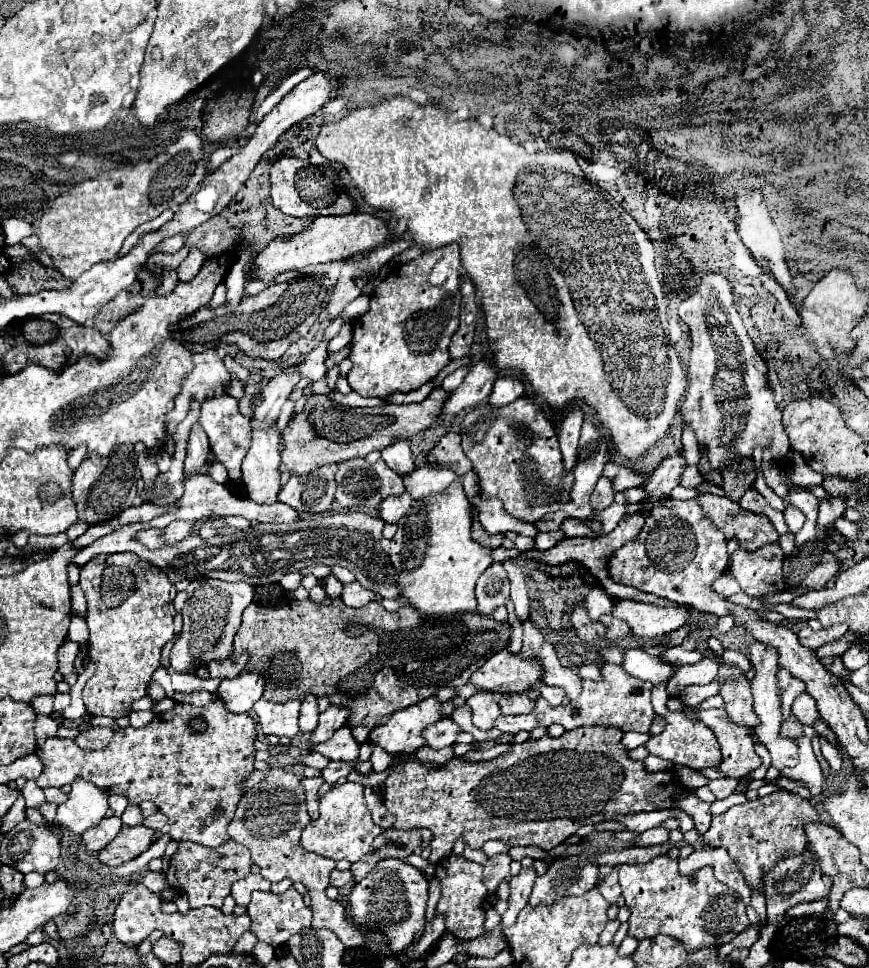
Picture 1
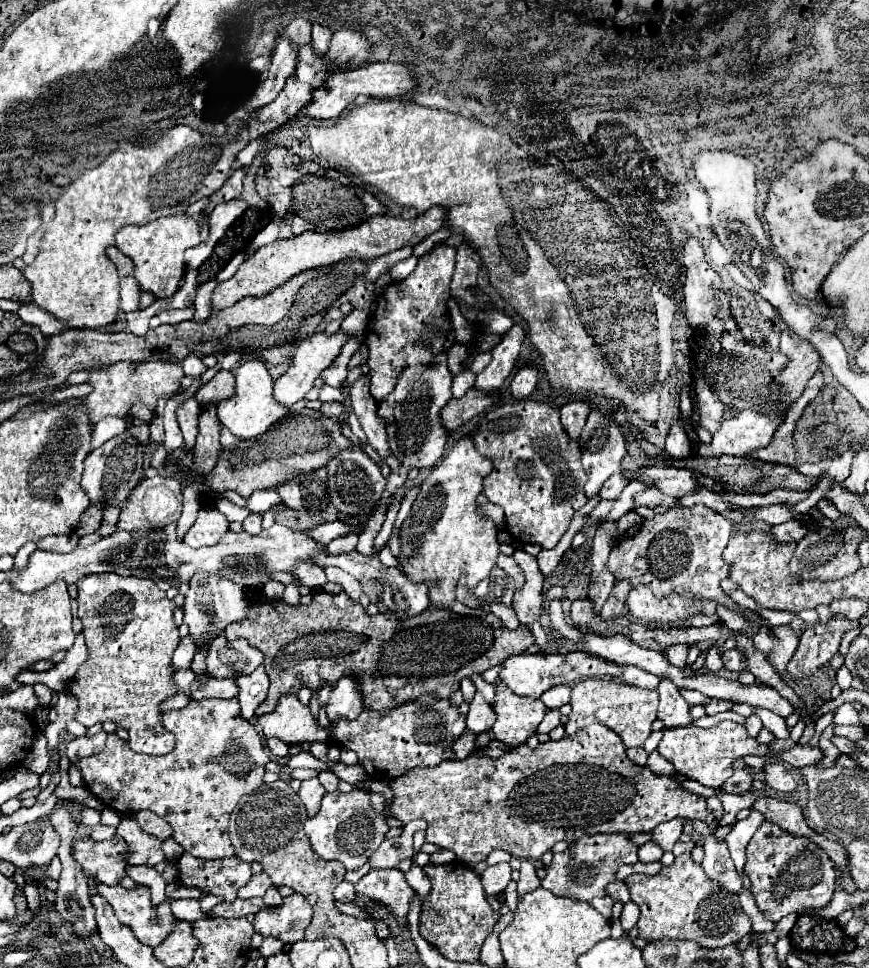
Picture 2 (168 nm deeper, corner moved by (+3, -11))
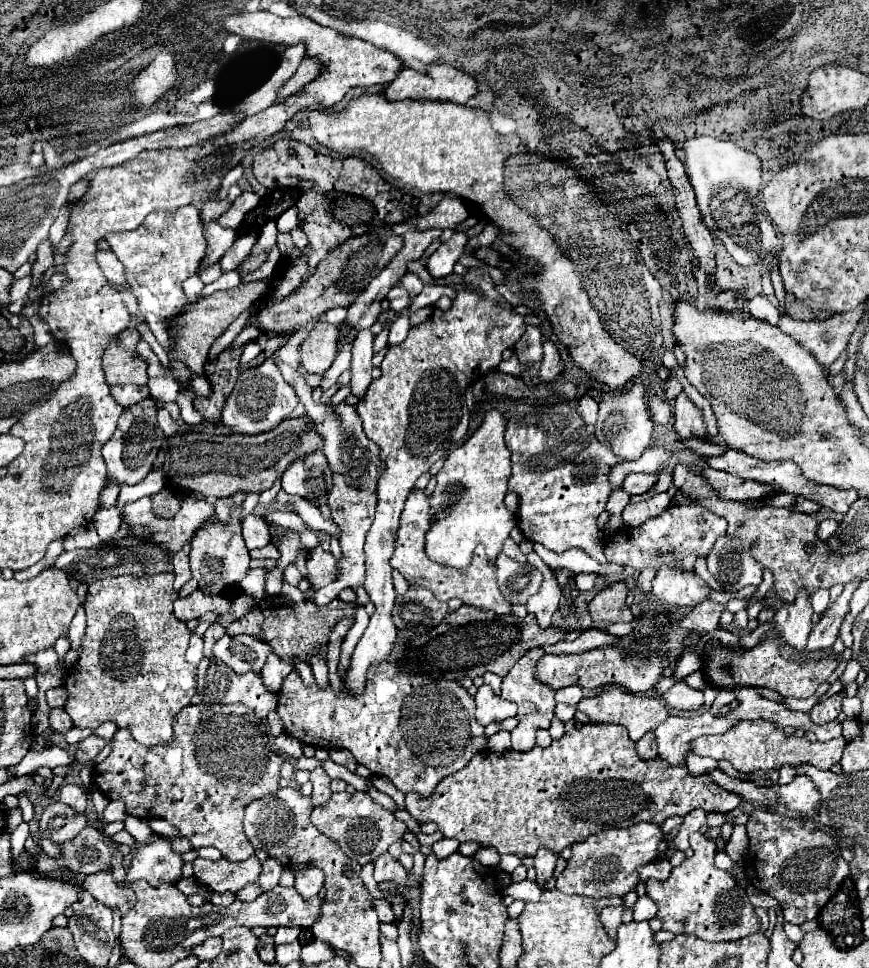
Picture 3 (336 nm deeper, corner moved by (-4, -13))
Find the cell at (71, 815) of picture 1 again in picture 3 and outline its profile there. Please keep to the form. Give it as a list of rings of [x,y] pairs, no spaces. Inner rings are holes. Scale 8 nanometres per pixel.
[[[116,799],[116,801],[110,801],[110,805],[106,807],[104,811],[104,821],[124,821],[126,819],[126,805],[122,799]]]

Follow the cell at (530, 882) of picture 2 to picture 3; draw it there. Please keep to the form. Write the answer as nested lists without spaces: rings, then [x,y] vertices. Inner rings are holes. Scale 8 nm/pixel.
[[[540,847],[538,853],[534,855],[534,867],[536,867],[536,883],[544,887],[544,883],[552,877],[554,867],[558,861],[558,853],[554,853],[548,847]]]

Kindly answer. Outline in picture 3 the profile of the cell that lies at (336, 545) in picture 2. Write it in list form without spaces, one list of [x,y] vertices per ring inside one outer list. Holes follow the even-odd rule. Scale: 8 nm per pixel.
[[[334,473],[334,487],[328,495],[328,507],[332,513],[332,519],[336,525],[340,525],[340,529],[344,531],[342,539],[340,539],[340,547],[344,551],[344,559],[338,561],[340,567],[340,575],[336,581],[332,581],[326,587],[326,593],[330,597],[338,597],[338,593],[350,585],[358,585],[364,581],[364,537],[374,521],[374,507],[376,507],[376,491],[360,491],[352,485],[348,485],[344,481],[344,477],[340,473]]]

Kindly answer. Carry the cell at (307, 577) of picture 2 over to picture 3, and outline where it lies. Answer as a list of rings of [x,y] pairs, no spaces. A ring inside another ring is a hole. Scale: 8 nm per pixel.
[[[314,547],[308,553],[306,567],[308,567],[308,573],[310,573],[312,589],[322,589],[338,577],[338,565],[336,565],[334,555],[322,551],[322,547]]]

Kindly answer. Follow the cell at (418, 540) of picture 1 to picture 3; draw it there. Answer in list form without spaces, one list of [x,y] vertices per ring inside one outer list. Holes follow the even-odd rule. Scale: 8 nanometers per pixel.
[[[490,409],[482,421],[482,425],[476,429],[476,433],[470,435],[470,439],[466,439],[460,447],[456,447],[448,459],[444,461],[442,469],[438,471],[438,485],[434,489],[434,493],[430,495],[430,503],[432,503],[432,515],[434,515],[434,523],[426,535],[426,553],[432,561],[436,563],[444,563],[456,569],[464,569],[468,567],[474,547],[478,543],[482,543],[486,547],[486,555],[488,559],[496,559],[496,555],[502,549],[504,539],[510,535],[512,527],[516,525],[516,517],[514,513],[510,513],[504,505],[504,495],[508,489],[508,477],[512,475],[512,465],[510,465],[510,451],[504,443],[504,429],[506,429],[506,417],[498,411],[498,409]]]

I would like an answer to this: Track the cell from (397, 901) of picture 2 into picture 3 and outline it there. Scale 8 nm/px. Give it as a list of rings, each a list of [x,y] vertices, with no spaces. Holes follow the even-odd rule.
[[[382,853],[380,857],[374,859],[374,879],[378,883],[406,883],[408,871],[400,865],[398,859],[394,859],[390,853]]]

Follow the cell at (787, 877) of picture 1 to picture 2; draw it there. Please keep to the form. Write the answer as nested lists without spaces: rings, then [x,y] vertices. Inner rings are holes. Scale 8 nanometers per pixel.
[[[765,821],[753,835],[753,839],[747,845],[747,863],[745,863],[745,873],[751,879],[751,893],[755,897],[755,903],[759,911],[763,913],[765,919],[769,921],[779,921],[779,917],[785,917],[789,913],[801,911],[801,909],[819,909],[825,907],[831,901],[831,895],[835,891],[835,869],[829,857],[813,845],[807,837],[793,837],[785,833],[783,829],[777,829],[777,825]]]

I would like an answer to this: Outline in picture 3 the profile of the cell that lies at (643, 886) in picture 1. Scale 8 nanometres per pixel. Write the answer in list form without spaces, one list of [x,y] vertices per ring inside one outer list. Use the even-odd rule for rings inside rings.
[[[692,833],[690,847],[694,849],[694,855],[680,867],[674,867],[666,881],[646,881],[648,897],[656,901],[658,917],[664,921],[662,929],[676,935],[692,933],[704,941],[734,941],[760,931],[760,919],[756,917],[744,887],[714,865],[718,851],[716,841],[708,839],[704,833]]]

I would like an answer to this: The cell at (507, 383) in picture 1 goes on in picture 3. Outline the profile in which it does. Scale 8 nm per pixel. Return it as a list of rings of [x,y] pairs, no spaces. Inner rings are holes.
[[[544,341],[544,359],[540,365],[540,379],[542,381],[552,381],[562,367],[562,357],[558,347],[552,341]]]

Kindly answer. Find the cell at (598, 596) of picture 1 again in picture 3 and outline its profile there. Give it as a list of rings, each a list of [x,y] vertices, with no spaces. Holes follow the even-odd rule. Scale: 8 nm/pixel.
[[[616,487],[612,491],[610,501],[608,501],[608,507],[606,507],[610,511],[608,523],[610,523],[612,529],[618,529],[618,527],[624,525],[624,521],[622,521],[622,509],[628,505],[628,499],[630,499],[630,493],[624,491],[624,487]]]

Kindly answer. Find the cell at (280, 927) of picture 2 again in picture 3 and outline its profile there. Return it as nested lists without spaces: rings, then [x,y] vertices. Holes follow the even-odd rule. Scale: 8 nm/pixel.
[[[306,865],[304,869],[294,873],[296,881],[300,881],[300,895],[304,895],[306,899],[312,895],[318,895],[318,891],[324,885],[324,873],[322,869],[314,867],[314,865]]]

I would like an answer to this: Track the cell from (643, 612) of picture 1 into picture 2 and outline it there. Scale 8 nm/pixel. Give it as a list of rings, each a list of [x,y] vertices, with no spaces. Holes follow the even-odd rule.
[[[633,587],[629,591],[625,605],[631,617],[637,617],[645,625],[655,623],[657,627],[663,627],[663,629],[677,627],[681,621],[687,621],[695,615],[715,615],[715,607],[717,607],[717,603],[711,601],[711,603],[705,603],[701,611],[689,613],[687,601],[681,601],[681,597],[667,597],[665,601],[657,601],[645,587]]]

